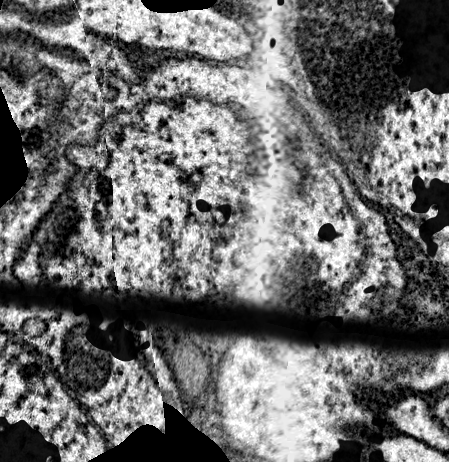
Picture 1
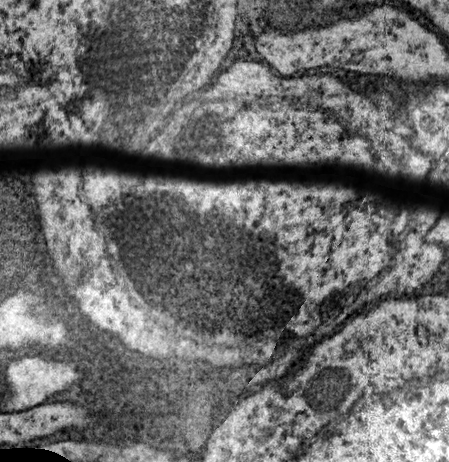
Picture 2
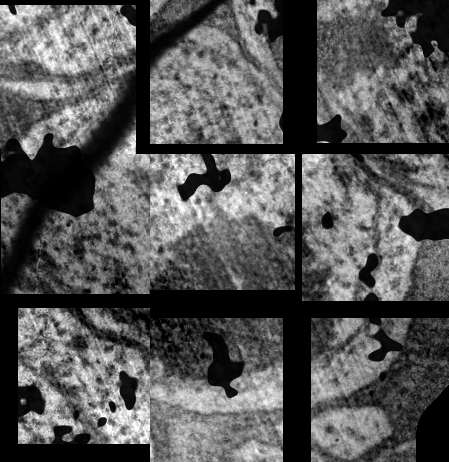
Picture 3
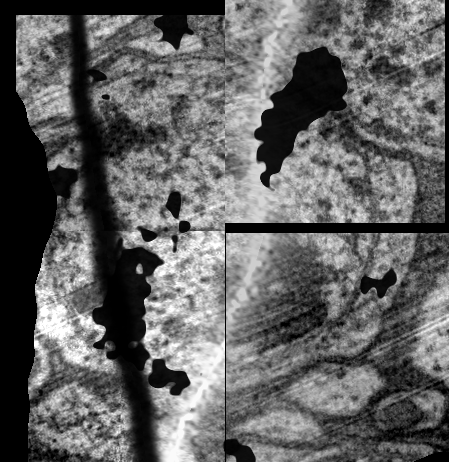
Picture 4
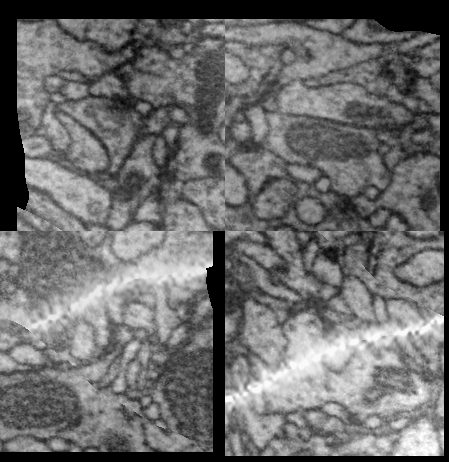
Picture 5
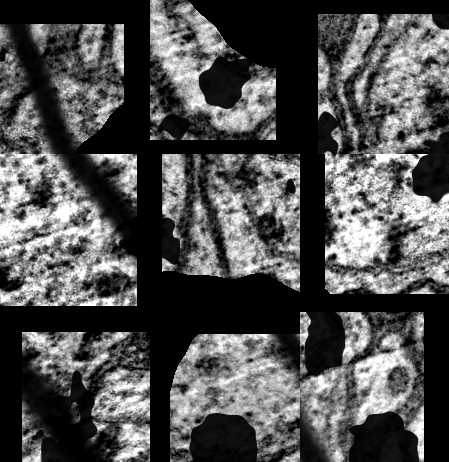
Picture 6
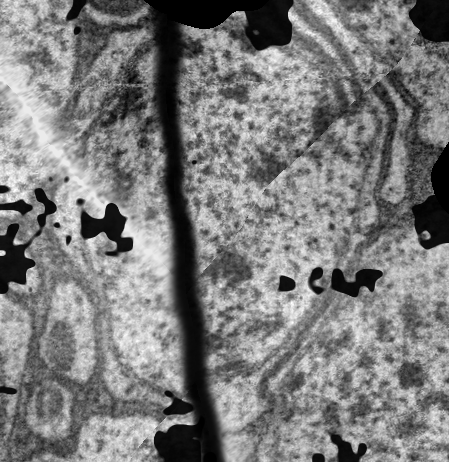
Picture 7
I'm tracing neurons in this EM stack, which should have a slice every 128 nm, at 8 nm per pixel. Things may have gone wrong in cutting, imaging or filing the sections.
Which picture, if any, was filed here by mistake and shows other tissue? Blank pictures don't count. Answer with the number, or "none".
5

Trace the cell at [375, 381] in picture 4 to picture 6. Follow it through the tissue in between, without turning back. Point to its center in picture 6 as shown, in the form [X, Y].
[386, 376]

